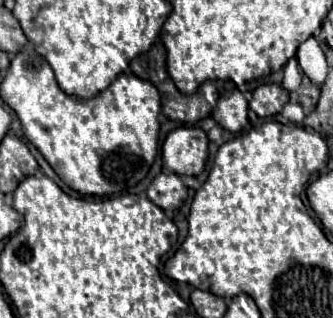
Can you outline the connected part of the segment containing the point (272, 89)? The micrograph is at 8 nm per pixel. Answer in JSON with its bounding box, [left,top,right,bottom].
[249,84,289,118]

